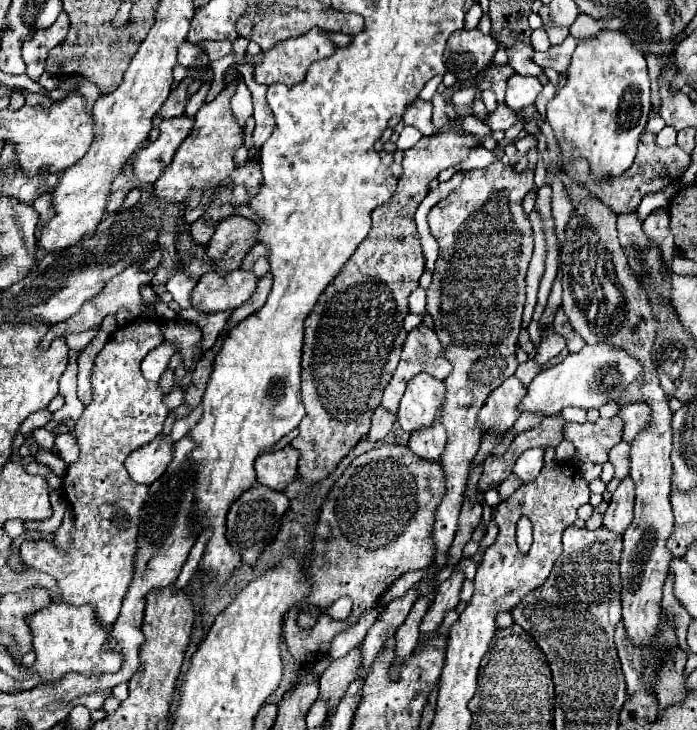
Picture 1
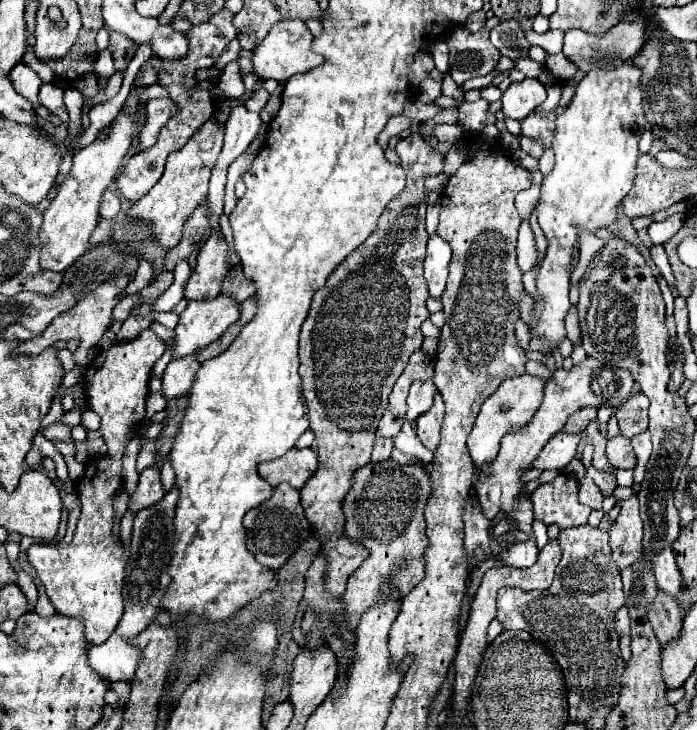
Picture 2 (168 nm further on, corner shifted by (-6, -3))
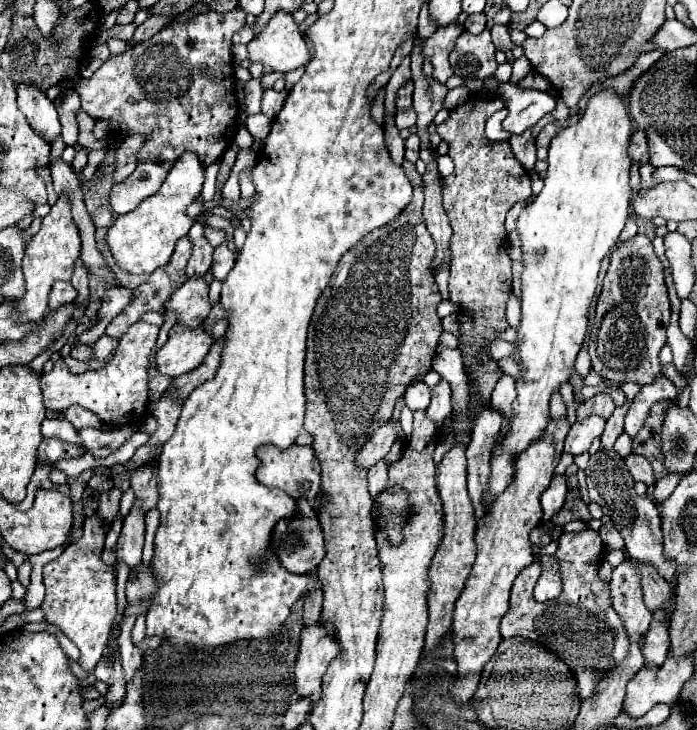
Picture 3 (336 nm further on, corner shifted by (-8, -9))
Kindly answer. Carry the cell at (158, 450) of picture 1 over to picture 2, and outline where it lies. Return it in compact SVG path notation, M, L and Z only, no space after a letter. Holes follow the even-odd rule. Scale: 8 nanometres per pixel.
M146 467L140 473L140 483L138 483L134 497L130 499L128 509L132 513L136 513L142 507L150 507L150 505L158 503L158 499L162 499L162 495L164 495L164 487L160 481L160 469L158 467Z

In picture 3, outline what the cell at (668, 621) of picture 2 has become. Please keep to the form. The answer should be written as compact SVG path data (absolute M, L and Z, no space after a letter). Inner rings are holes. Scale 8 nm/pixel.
M632 559L638 565L640 571L640 581L642 581L642 591L644 591L644 603L648 605L650 611L658 609L658 607L666 607L668 609L668 601L670 601L670 585L660 577L660 573L656 571L656 567L640 563L636 559Z

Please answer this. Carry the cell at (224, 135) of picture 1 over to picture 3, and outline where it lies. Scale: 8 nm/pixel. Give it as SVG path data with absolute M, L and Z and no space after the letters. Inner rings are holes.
M184 153L172 171L168 173L166 181L162 183L160 191L148 199L144 199L132 213L118 215L114 225L106 233L106 245L110 247L116 263L134 275L152 273L158 267L164 267L176 247L176 241L186 237L194 219L186 217L186 207L200 195L204 183L204 167L200 165L194 153Z

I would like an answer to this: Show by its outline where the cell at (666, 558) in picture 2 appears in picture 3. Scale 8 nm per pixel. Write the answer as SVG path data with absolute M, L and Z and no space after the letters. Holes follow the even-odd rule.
M600 449L598 453L590 455L588 467L584 469L586 473L586 487L588 487L588 497L592 503L598 503L604 507L604 515L610 517L610 521L616 525L620 535L624 537L626 543L626 553L642 563L656 565L660 575L670 581L672 577L672 561L664 557L662 551L662 533L660 533L660 511L658 507L644 495L636 495L634 491L634 479L628 473L626 461L614 451L614 449Z

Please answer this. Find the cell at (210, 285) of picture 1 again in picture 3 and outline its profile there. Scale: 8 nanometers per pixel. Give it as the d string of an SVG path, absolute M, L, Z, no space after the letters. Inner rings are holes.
M178 325L172 327L170 339L156 353L156 369L164 377L180 377L196 369L212 347L212 337L202 327L184 331Z

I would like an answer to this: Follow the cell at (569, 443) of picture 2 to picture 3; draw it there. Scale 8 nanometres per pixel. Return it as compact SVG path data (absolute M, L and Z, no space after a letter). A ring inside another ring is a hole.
M588 415L582 421L576 421L570 427L570 433L564 443L564 451L570 455L580 455L580 453L588 451L592 439L602 435L604 425L606 425L606 419L600 415Z

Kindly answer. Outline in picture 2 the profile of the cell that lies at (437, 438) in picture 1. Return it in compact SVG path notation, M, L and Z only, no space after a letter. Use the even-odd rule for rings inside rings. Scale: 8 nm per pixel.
M440 395L434 397L434 405L426 415L420 415L416 421L416 435L430 451L436 451L440 443L440 427L444 421L444 401Z

